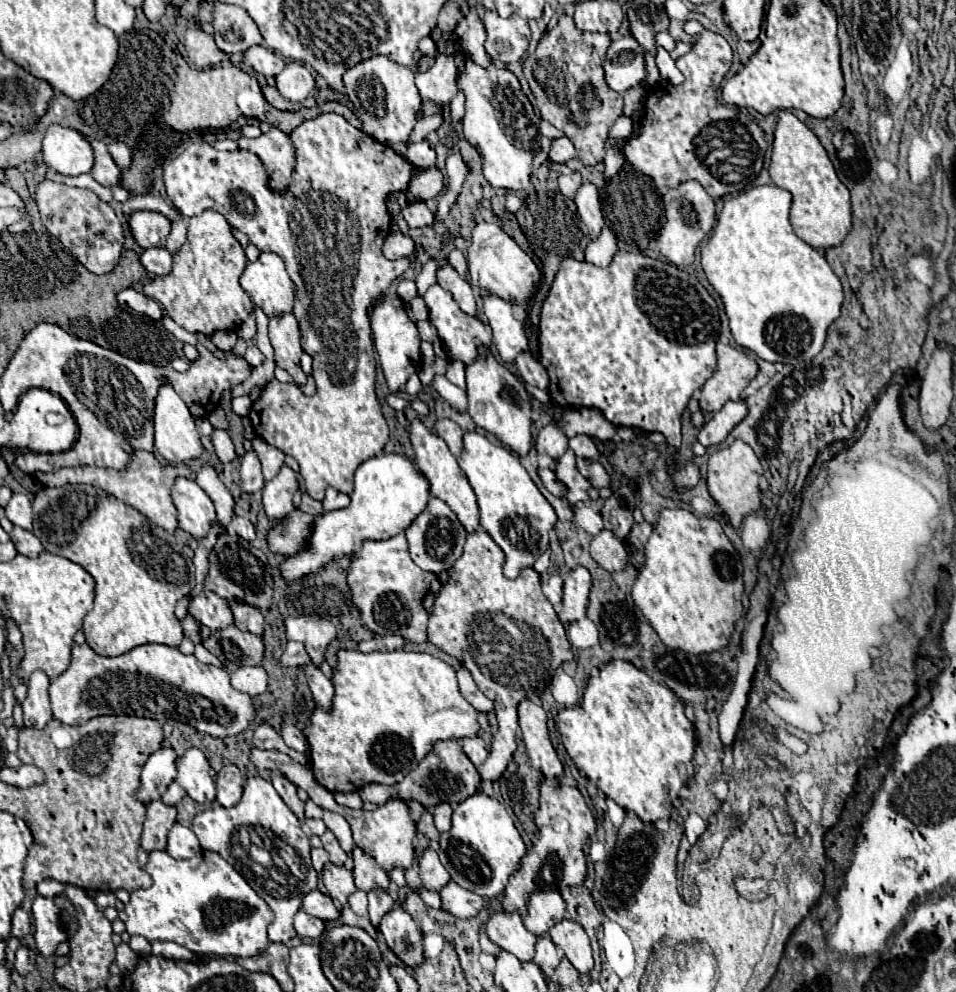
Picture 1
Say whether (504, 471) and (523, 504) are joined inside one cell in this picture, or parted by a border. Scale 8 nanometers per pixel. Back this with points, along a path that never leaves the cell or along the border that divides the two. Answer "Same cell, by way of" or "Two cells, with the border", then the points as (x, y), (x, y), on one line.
Same cell, by way of (516, 485)

